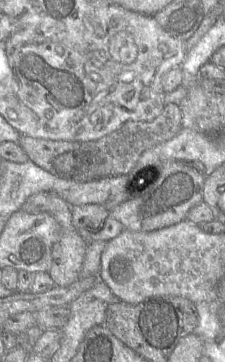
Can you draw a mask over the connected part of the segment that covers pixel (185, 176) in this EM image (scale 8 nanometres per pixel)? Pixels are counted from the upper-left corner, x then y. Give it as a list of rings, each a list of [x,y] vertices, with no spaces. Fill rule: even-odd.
[[[163,162],[160,171],[153,173],[154,179],[148,190],[140,196],[128,199],[109,211],[109,215],[120,222],[124,229],[135,232],[157,231],[173,226],[186,219],[188,212],[203,201],[206,177],[185,162]]]

